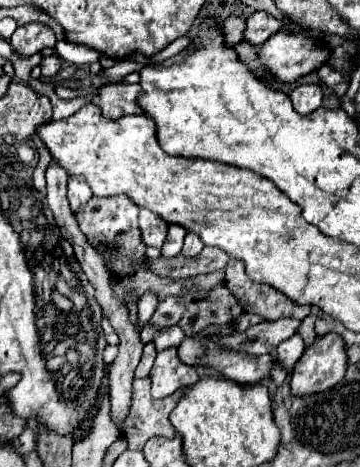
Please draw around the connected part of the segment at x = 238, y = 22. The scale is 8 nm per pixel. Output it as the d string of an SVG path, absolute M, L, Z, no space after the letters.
M230 16L224 20L224 36L226 36L226 44L238 44L244 40L244 28L246 28L246 20L244 18L236 18Z

